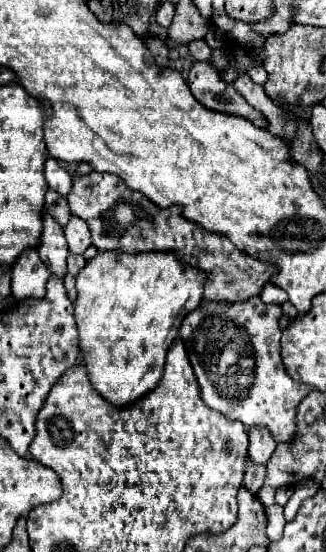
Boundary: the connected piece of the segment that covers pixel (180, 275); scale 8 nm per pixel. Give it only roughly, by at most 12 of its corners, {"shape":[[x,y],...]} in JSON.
{"shape":[[105,252],[77,276],[91,386],[151,392],[201,270]]}

